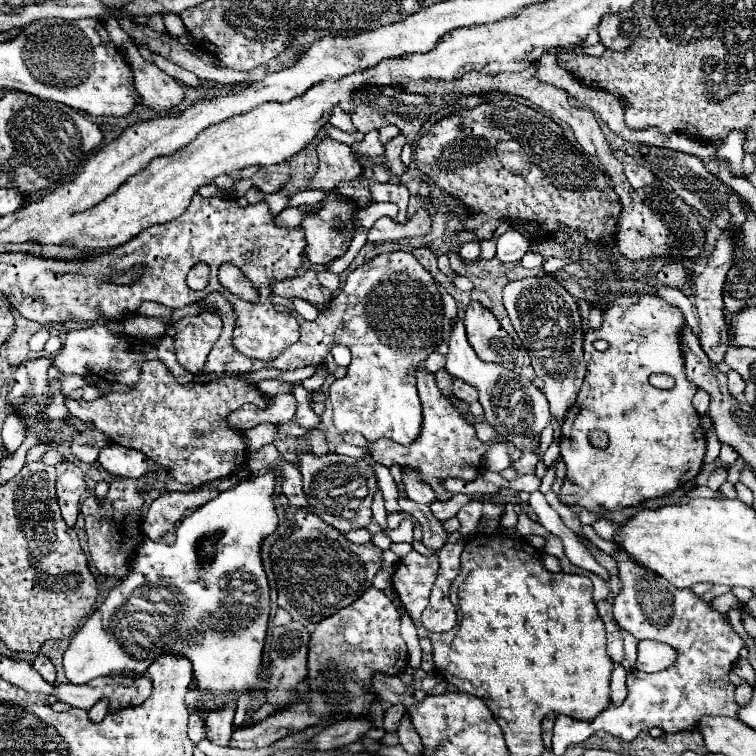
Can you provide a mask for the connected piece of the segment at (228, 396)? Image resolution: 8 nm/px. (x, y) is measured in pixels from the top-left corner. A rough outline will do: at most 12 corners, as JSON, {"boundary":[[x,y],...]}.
{"boundary":[[160,360],[96,402],[66,400],[110,442],[190,489],[244,466],[226,416],[268,408],[230,376],[178,384]]}

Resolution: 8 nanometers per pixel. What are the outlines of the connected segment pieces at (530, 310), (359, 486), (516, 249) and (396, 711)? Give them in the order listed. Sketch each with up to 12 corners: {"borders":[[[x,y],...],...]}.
{"borders":[[[550,276],[504,306],[560,422],[582,388],[576,300]],[[298,438],[310,508],[340,532],[366,528],[378,492],[366,458],[312,456]],[[516,228],[496,240],[500,262],[518,262],[530,242]],[[402,704],[388,708],[384,714],[384,730],[396,732],[400,716]]]}

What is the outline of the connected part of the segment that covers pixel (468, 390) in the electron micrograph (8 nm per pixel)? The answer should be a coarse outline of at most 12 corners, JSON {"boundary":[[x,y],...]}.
{"boundary":[[454,378],[454,396],[480,416],[478,390]]}

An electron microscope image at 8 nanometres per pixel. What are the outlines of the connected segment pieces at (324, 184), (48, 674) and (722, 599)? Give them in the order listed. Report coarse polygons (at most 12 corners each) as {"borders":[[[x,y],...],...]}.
{"borders":[[[332,138],[318,144],[312,188],[330,190],[356,180],[362,166],[350,146]],[[38,654],[32,662],[42,678],[56,682],[56,668],[46,656]],[[732,592],[713,599],[712,606],[721,613],[732,608],[742,610],[742,603]]]}

